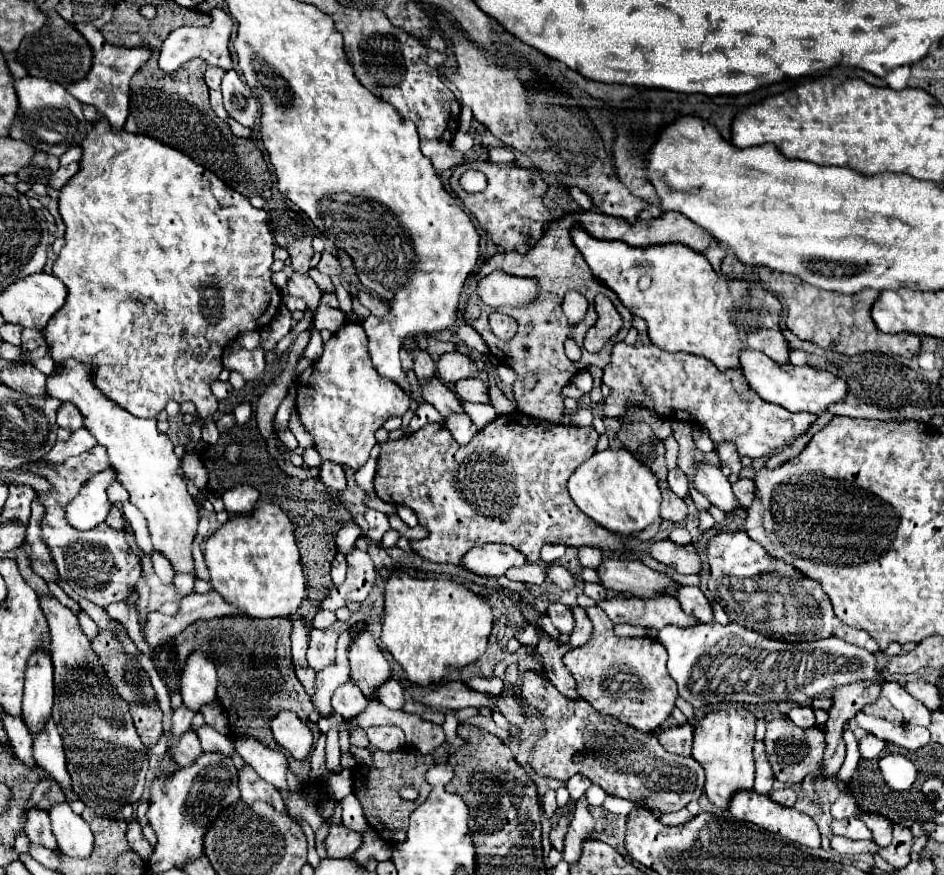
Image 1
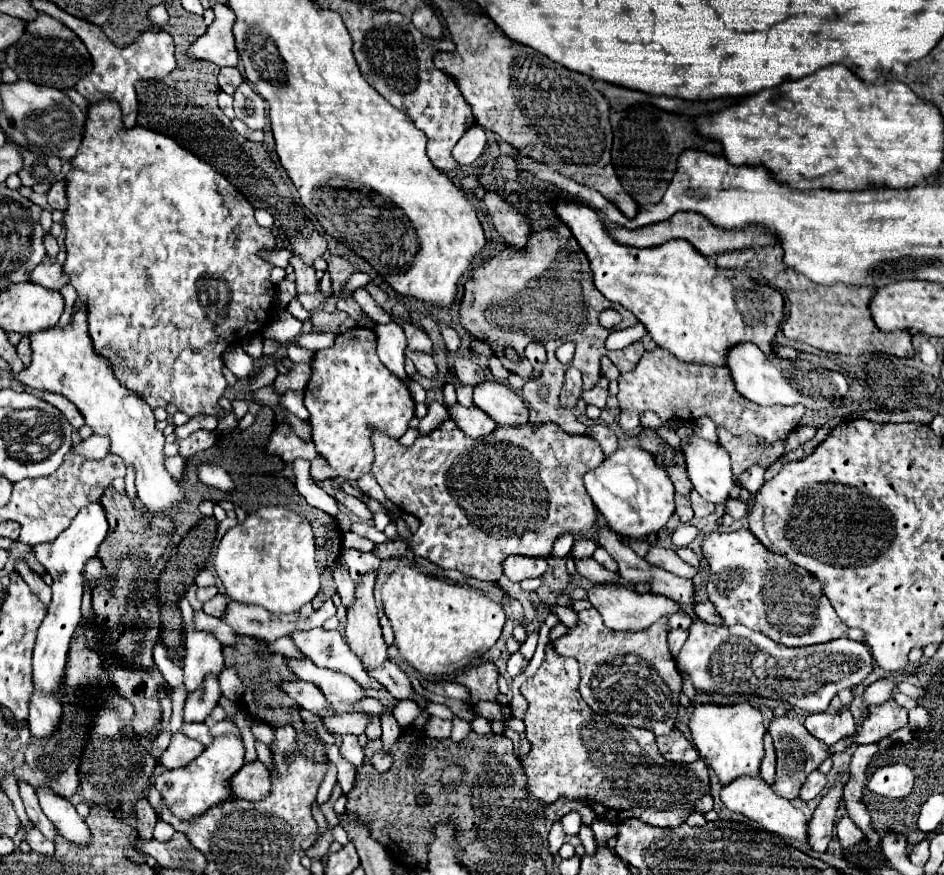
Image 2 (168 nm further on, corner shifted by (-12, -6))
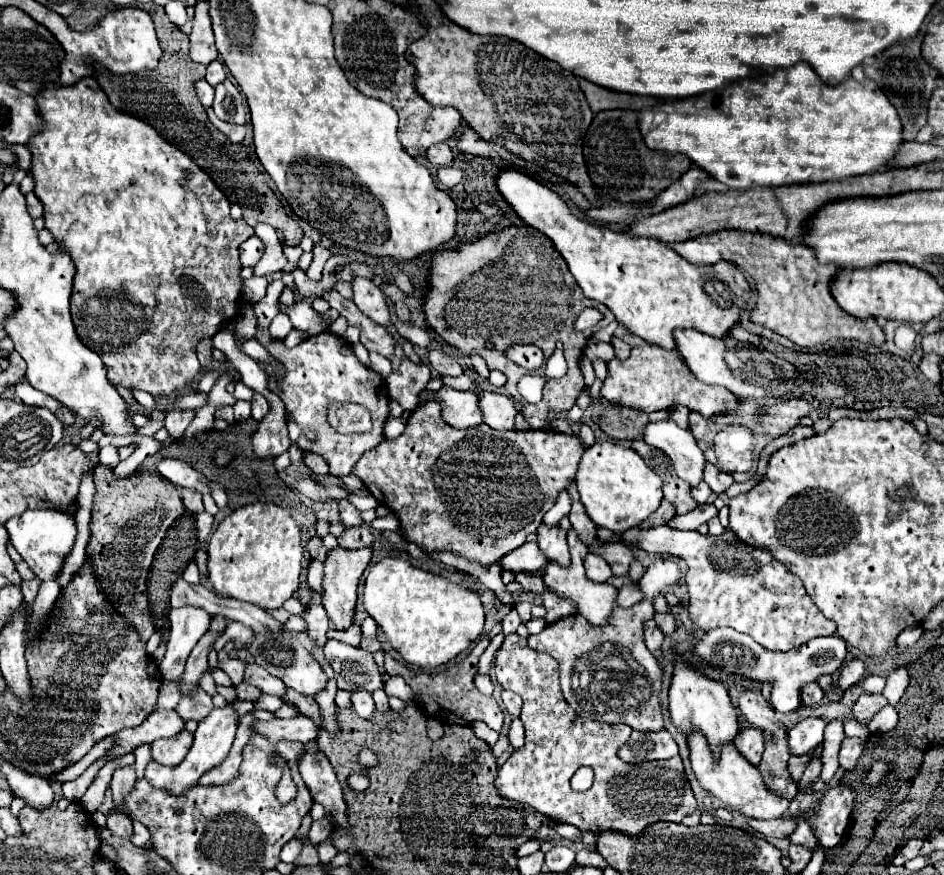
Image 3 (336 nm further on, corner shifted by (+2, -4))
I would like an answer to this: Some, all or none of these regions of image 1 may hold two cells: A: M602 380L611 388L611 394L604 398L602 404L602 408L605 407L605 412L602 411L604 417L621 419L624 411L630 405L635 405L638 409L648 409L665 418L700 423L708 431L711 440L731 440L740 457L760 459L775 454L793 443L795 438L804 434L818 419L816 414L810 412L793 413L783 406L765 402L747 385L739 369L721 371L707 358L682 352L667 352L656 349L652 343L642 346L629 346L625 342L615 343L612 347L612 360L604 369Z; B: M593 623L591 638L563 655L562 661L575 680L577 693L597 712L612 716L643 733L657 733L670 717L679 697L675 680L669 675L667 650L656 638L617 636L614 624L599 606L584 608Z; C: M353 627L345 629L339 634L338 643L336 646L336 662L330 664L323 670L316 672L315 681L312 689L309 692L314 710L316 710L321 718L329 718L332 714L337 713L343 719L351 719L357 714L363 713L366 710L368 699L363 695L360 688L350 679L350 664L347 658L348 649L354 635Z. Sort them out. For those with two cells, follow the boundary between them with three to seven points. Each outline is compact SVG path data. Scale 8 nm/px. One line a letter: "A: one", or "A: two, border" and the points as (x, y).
A: one
B: one
C: two, border (350, 679), (340, 684), (331, 693), (329, 701), (334, 712)

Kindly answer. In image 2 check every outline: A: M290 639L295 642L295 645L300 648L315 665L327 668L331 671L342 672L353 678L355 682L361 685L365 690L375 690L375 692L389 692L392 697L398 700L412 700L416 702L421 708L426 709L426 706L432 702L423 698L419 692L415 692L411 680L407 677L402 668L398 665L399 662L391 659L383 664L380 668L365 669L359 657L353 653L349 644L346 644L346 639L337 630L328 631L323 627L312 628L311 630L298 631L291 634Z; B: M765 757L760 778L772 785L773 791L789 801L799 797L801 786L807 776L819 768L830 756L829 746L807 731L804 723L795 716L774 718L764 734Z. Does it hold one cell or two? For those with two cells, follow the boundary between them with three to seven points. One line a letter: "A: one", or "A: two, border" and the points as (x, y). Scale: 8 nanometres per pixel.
A: two, border (367, 669), (366, 671), (388, 691)
B: two, border (768, 730), (775, 750), (775, 774), (772, 785)

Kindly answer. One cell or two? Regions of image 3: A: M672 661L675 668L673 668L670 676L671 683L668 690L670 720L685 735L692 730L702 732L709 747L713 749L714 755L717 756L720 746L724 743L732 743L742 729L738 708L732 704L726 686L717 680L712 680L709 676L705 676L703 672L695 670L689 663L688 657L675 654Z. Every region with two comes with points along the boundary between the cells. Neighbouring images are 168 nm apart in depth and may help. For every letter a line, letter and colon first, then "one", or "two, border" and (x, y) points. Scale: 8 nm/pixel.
A: one

